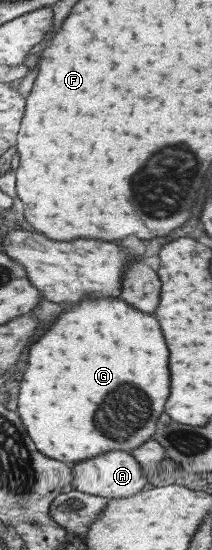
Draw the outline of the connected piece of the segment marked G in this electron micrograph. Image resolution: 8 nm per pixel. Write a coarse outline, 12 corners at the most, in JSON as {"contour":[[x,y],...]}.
{"contour":[[86,299],[30,349],[20,417],[76,465],[156,435],[156,317]]}

